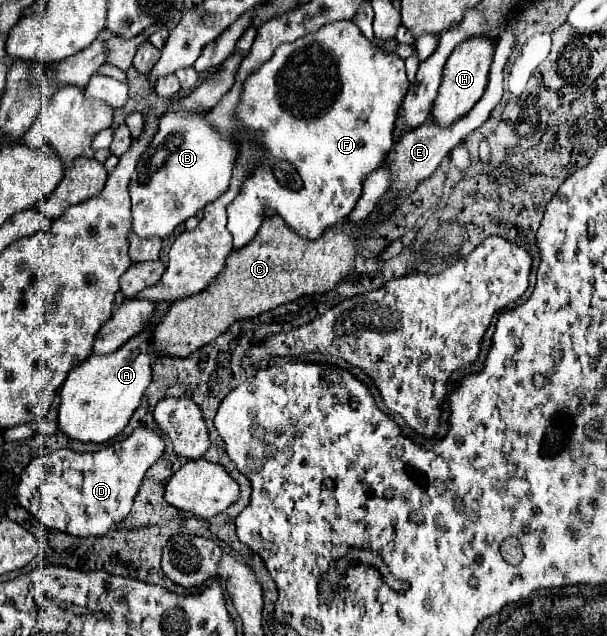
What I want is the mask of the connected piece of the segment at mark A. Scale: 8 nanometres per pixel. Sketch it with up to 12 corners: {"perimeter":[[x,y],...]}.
{"perimeter":[[150,321],[90,355],[60,389],[58,425],[118,437],[152,381]]}

